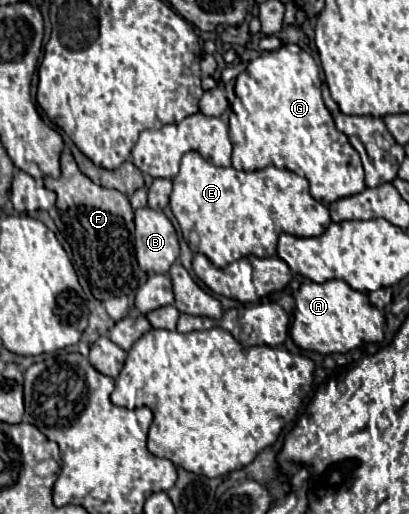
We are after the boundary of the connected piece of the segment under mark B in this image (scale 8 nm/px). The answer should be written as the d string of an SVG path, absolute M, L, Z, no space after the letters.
M138 209L134 214L134 250L142 271L168 273L178 259L178 237L168 217L158 209Z

